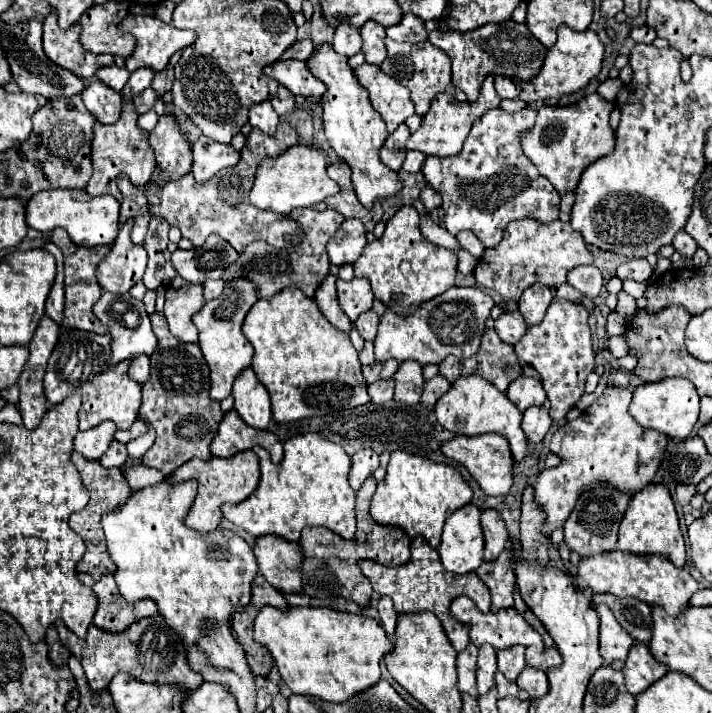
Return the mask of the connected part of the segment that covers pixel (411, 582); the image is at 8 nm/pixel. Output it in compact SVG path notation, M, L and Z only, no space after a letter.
M421 536L411 540L411 558L403 566L389 568L389 566L381 566L375 560L359 560L359 568L371 580L375 592L391 596L397 612L403 612L403 614L419 612L419 610L433 612L441 620L441 624L445 628L445 634L447 634L447 638L451 640L451 644L453 644L453 648L457 652L465 650L465 646L469 644L469 632L457 630L457 622L449 616L451 600L465 594L465 596L469 596L477 604L477 608L481 612L487 613L491 611L490 591L489 588L485 588L483 580L475 572L469 572L465 576L453 576L451 572L445 572L437 550L431 548Z

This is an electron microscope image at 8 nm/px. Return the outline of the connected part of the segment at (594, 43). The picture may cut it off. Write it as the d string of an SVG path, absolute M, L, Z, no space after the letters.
M559 26L557 30L557 42L553 48L547 50L545 62L541 72L527 82L521 82L521 94L519 98L525 102L535 102L535 100L545 100L545 98L559 98L563 94L577 92L583 88L591 78L595 78L601 70L603 62L603 44L597 38L595 32L585 30L585 32L575 32L569 26Z

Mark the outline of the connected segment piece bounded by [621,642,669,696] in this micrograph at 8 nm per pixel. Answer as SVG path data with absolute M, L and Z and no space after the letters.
M635 642L633 648L629 650L629 656L627 656L621 672L625 674L627 690L635 696L635 694L647 690L655 680L665 676L669 672L669 668L665 668L665 664L661 664L659 660L653 658L647 644Z

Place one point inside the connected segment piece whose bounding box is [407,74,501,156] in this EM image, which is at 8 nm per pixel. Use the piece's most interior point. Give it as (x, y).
(442, 133)

